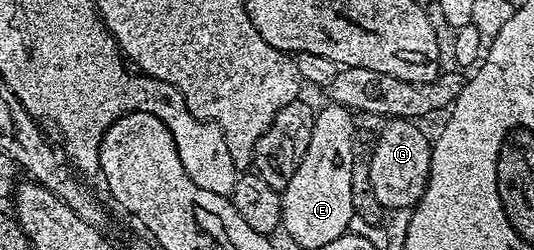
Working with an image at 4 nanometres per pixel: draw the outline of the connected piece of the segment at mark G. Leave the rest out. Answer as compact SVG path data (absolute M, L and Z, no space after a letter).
M389 118L375 136L372 160L368 166L370 169L370 185L374 189L374 197L378 197L380 204L389 212L404 210L404 212L407 212L415 207L428 184L431 160L432 143L422 137L421 130L418 129L413 120L411 118Z

